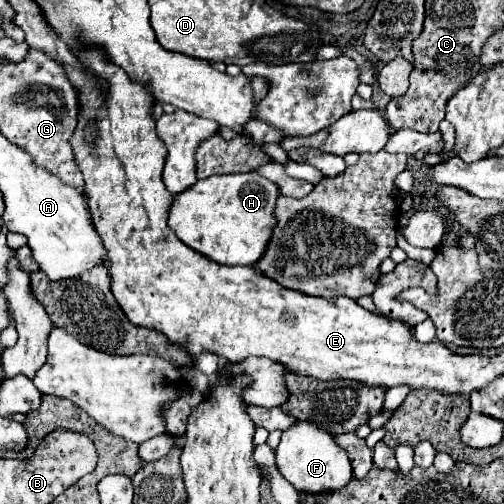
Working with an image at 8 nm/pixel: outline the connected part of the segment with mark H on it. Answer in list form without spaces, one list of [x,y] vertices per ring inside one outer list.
[[[258,173],[212,175],[174,197],[168,227],[182,243],[220,265],[254,265],[274,229],[278,187]]]

